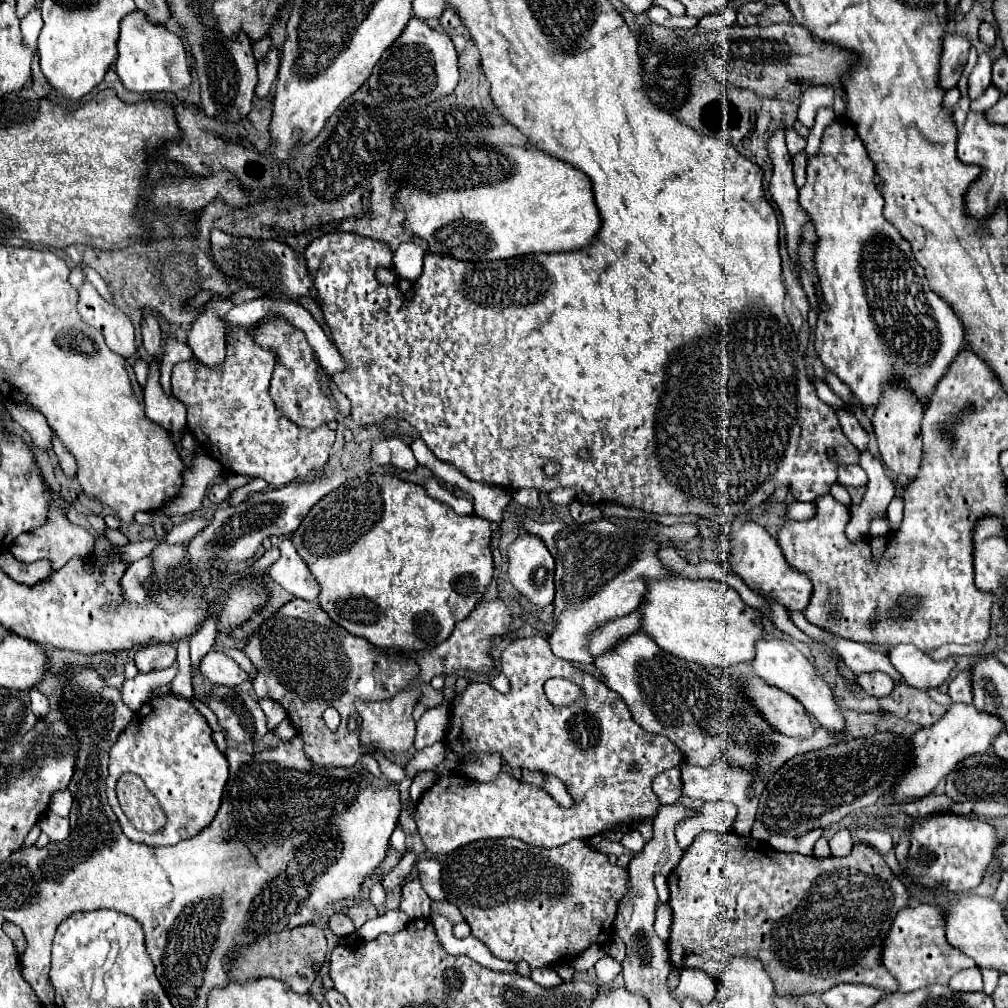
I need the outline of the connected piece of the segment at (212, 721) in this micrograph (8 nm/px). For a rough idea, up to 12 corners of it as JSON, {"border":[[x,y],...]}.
{"border":[[204,702],[192,704],[206,718],[213,731],[224,733],[216,715]]}

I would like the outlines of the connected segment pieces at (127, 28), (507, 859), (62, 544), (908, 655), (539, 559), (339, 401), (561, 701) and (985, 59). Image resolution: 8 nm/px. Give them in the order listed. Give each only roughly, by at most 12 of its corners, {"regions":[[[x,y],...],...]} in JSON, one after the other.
{"regions":[[[140,10],[120,22],[116,72],[132,92],[192,80],[180,36]],[[584,840],[470,842],[442,884],[532,968],[612,940],[628,870]],[[52,512],[46,526],[16,538],[12,554],[60,570],[90,556],[94,536]],[[912,644],[890,650],[890,662],[914,688],[940,688],[956,656],[934,660]],[[526,532],[508,546],[508,578],[534,606],[554,600],[554,558]],[[324,370],[338,412],[350,416],[350,400],[336,388],[330,374]],[[550,678],[544,692],[556,706],[568,706],[580,688],[562,678]],[[982,52],[968,78],[976,100],[990,86],[992,56]]]}

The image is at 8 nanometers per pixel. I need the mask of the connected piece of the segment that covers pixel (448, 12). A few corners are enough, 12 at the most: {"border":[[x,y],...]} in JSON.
{"border":[[446,8],[440,24],[446,30],[454,30],[462,24],[456,10]]}

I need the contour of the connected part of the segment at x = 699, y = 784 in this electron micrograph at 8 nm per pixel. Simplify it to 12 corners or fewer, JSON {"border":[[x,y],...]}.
{"border":[[728,758],[680,764],[682,792],[738,808],[748,836],[766,780]]}

